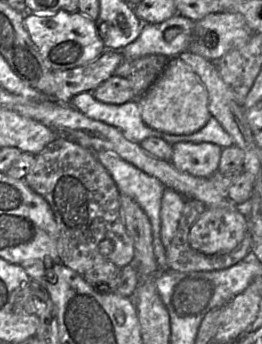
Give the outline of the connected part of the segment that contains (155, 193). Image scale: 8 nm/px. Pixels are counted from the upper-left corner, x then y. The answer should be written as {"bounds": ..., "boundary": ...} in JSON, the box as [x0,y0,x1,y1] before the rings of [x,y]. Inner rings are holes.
{"bounds":[92,151,168,271],"boundary":[[[92,151],[98,161],[105,167],[114,182],[116,183],[120,195],[126,195],[132,198],[144,213],[147,215],[152,230],[153,239],[153,250],[157,264],[160,271],[168,271],[167,259],[166,259],[166,249],[161,241],[160,231],[161,231],[161,202],[162,196],[165,190],[165,186],[157,178],[148,175],[142,170],[138,169],[134,165],[125,161],[121,157],[107,151]]]}

